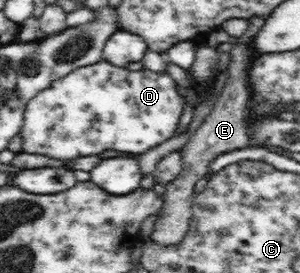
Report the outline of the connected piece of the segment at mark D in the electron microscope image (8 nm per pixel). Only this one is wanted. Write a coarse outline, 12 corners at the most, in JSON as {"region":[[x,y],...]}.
{"region":[[106,61],[26,104],[21,150],[139,156],[172,137],[166,72]]}

